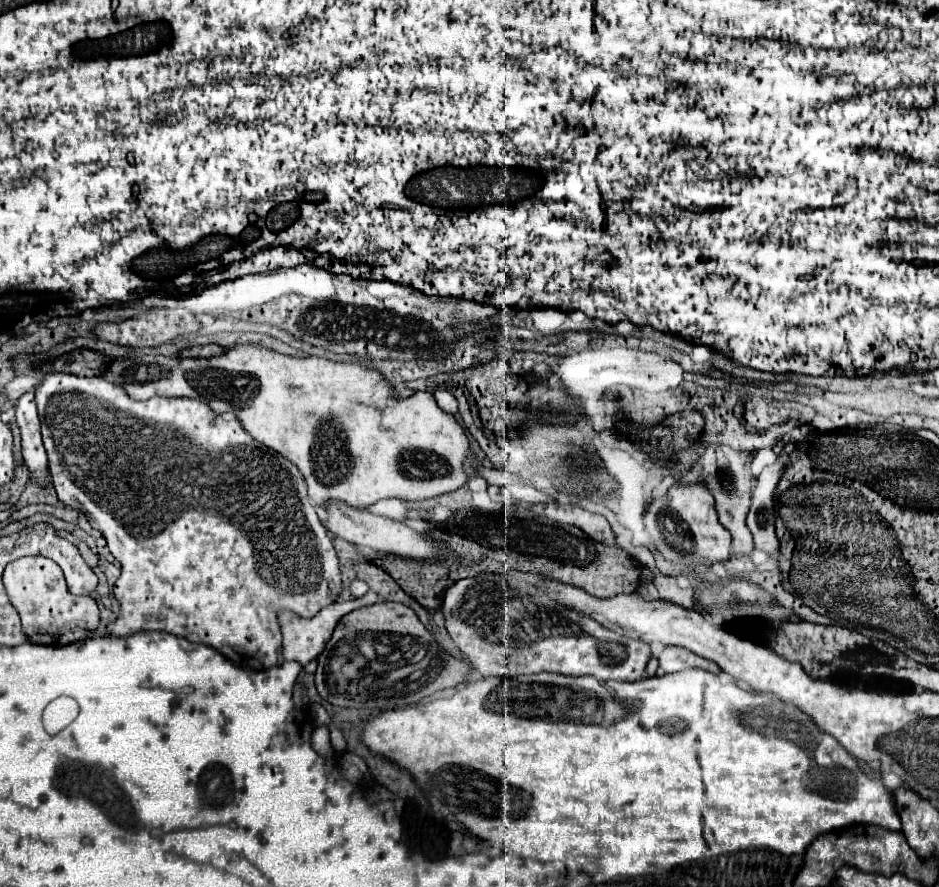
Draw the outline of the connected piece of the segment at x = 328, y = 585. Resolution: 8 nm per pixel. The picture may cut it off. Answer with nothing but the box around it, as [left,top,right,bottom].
[36,374,342,670]

